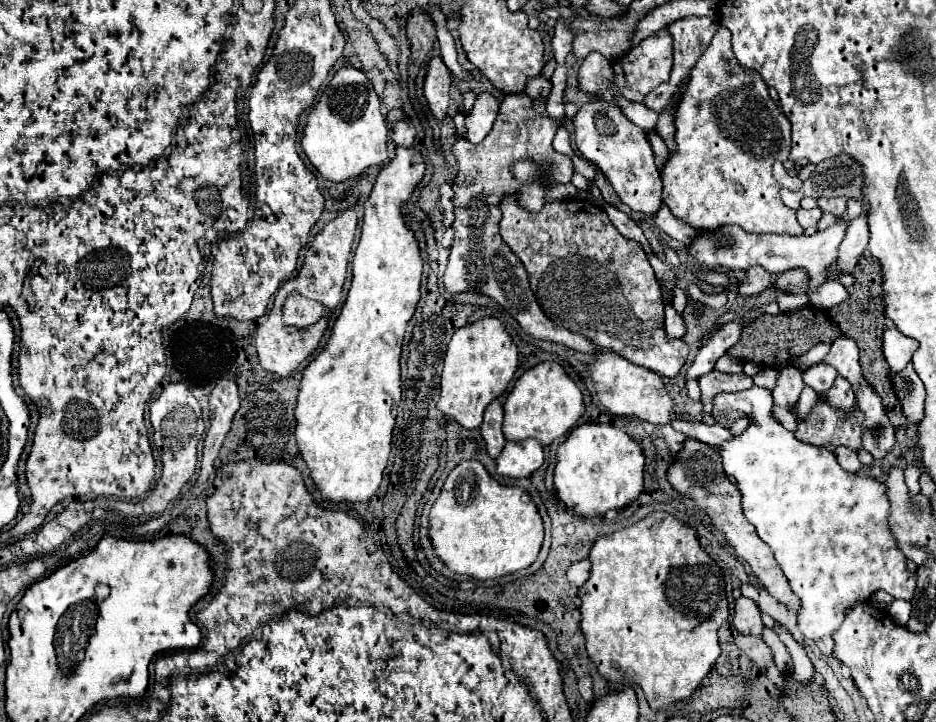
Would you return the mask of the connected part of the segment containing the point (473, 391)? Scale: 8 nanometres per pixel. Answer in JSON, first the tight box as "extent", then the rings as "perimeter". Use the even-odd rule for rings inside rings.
{"extent":[437,318,517,428],"perimeter":[[[481,318],[455,330],[443,362],[437,408],[463,428],[479,428],[487,404],[507,390],[507,384],[517,370],[517,354],[517,346],[497,318]]]}

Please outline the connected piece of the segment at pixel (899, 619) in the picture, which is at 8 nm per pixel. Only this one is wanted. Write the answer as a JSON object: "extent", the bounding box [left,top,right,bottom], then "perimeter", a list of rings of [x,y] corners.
{"extent":[887,600,911,626],"perimeter":[[[893,600],[889,606],[887,606],[889,614],[893,616],[893,620],[899,624],[899,626],[905,626],[905,622],[909,620],[909,612],[911,612],[911,604],[905,602],[905,600]]]}

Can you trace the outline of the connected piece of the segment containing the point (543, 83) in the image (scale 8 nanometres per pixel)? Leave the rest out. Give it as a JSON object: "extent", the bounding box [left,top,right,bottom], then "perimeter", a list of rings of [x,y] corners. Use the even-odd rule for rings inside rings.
{"extent":[525,74,551,98],"perimeter":[[[541,74],[527,80],[527,86],[525,86],[527,96],[531,96],[531,98],[547,98],[549,92],[551,92],[551,82],[545,80]]]}

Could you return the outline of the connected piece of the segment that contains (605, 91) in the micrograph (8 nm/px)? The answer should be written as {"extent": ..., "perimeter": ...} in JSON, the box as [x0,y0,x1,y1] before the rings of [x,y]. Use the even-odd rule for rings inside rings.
{"extent":[579,52,613,100],"perimeter":[[[591,52],[585,58],[587,58],[587,62],[581,64],[581,72],[579,72],[581,88],[589,94],[601,92],[603,98],[609,100],[609,96],[613,96],[611,86],[609,86],[613,70],[609,66],[609,60],[605,60],[599,52]]]}

